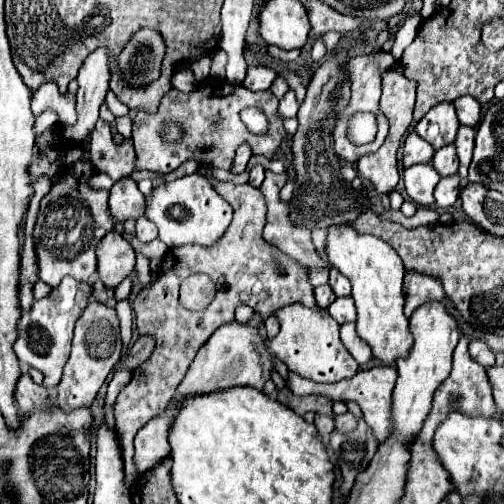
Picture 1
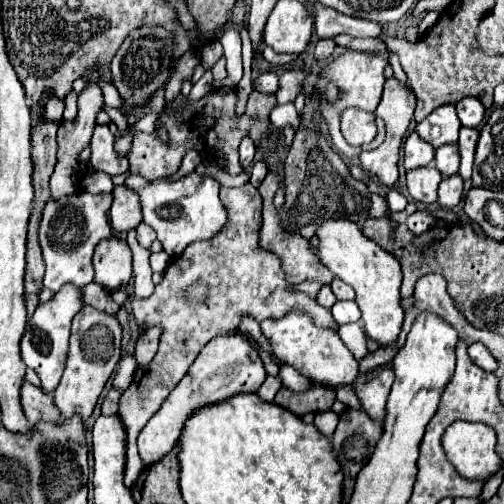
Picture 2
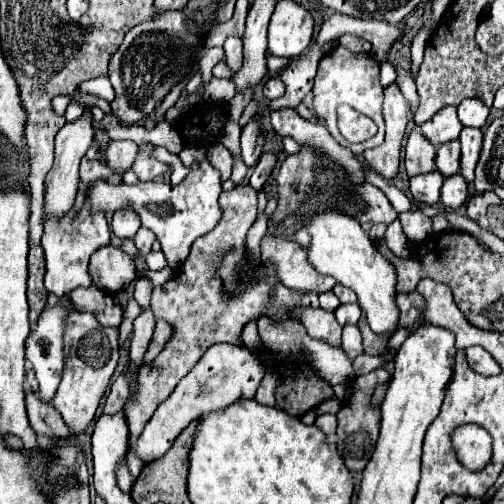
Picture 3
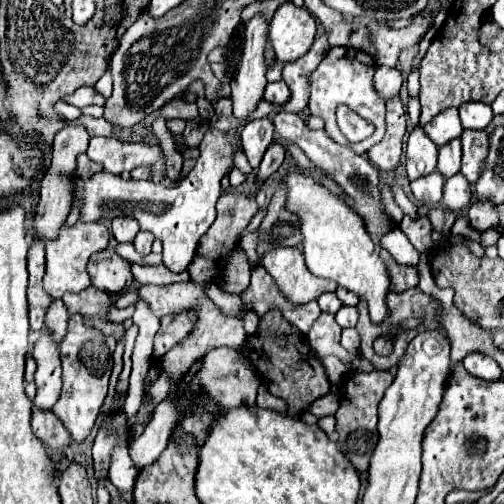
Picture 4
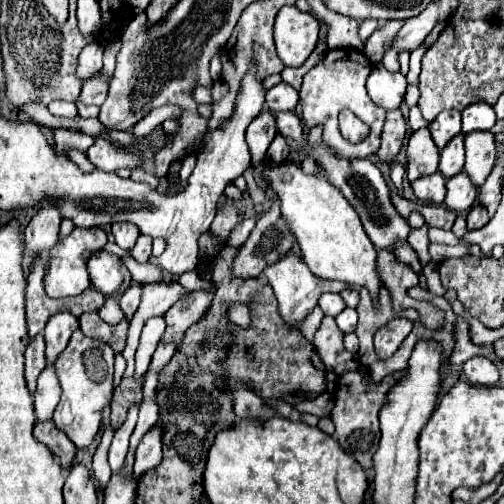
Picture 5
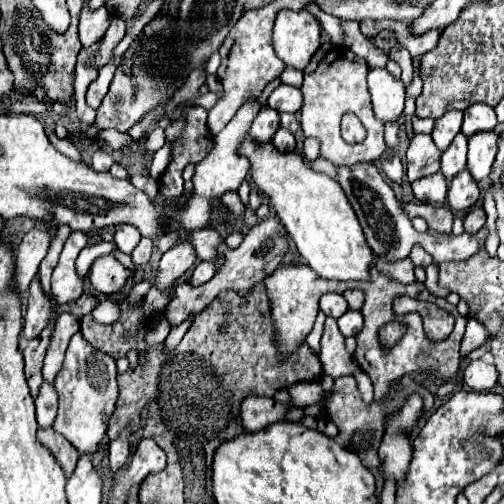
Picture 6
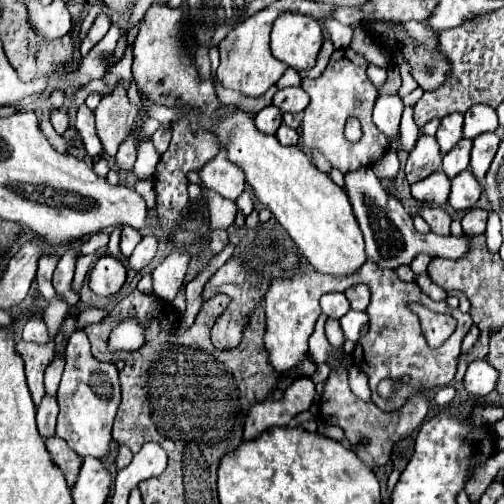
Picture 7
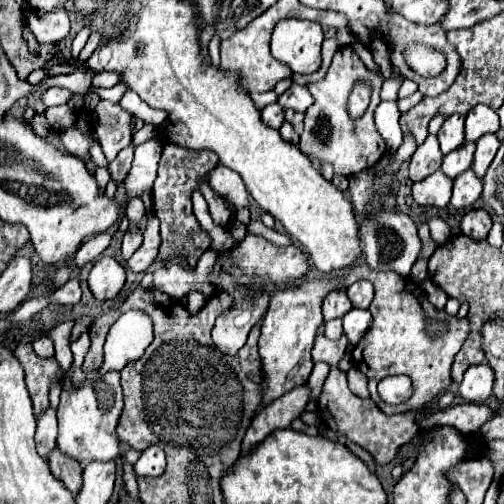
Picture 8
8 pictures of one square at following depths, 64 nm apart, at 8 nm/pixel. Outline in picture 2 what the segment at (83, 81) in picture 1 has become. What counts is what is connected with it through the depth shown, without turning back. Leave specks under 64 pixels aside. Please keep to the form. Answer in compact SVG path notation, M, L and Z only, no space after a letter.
M90 70L86 76L88 80L88 88L78 96L78 116L76 120L72 122L64 122L60 128L58 128L58 136L56 136L56 142L58 142L58 162L56 162L56 168L50 176L50 198L52 200L60 200L64 196L70 196L74 194L74 190L80 186L80 168L78 168L78 156L84 148L90 146L90 138L92 138L92 132L94 132L94 126L96 126L96 114L98 110L102 108L104 100L102 100L102 92L100 88L94 84L100 76Z

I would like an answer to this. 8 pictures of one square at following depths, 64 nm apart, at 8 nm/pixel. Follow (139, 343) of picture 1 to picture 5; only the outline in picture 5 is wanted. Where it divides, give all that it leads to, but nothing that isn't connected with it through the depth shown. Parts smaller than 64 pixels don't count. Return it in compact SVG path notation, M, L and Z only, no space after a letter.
M196 290L188 292L188 296L182 296L166 314L166 334L162 340L182 340L186 328L190 328L200 314L204 314L212 302L212 292L206 290Z

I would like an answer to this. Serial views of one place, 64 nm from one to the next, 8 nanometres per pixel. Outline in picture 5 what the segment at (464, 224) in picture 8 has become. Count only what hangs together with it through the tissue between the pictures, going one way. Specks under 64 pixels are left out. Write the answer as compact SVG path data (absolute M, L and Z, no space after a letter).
M480 204L474 206L474 208L468 212L468 216L466 216L468 230L478 230L478 228L482 228L488 220L490 220L490 218L488 218L488 212L486 212L486 208L480 206Z

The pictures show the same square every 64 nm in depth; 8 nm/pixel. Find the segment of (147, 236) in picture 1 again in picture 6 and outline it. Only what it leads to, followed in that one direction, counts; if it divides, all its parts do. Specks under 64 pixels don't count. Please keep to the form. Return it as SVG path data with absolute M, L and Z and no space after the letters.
M142 238L140 244L138 244L138 246L134 248L134 252L132 252L132 264L134 264L134 266L144 266L144 264L150 260L152 250L154 250L152 238Z

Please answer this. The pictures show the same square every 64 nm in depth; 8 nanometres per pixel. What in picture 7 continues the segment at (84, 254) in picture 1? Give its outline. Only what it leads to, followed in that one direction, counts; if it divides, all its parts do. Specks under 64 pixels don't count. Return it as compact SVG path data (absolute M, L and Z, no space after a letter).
M68 248L68 252L64 252L64 256L60 258L54 270L54 288L58 294L64 296L68 304L76 304L80 298L76 292L72 292L72 286L70 286L74 276L74 264L76 264L76 252L74 248Z

